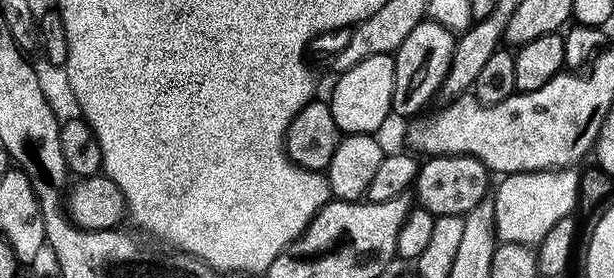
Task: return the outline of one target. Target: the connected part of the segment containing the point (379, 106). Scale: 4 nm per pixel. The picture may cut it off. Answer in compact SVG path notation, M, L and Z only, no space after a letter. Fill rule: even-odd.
M391 54L366 56L362 64L343 71L332 86L330 105L334 112L334 124L338 124L341 135L376 134L384 121L392 114L392 93L394 92L394 57Z

